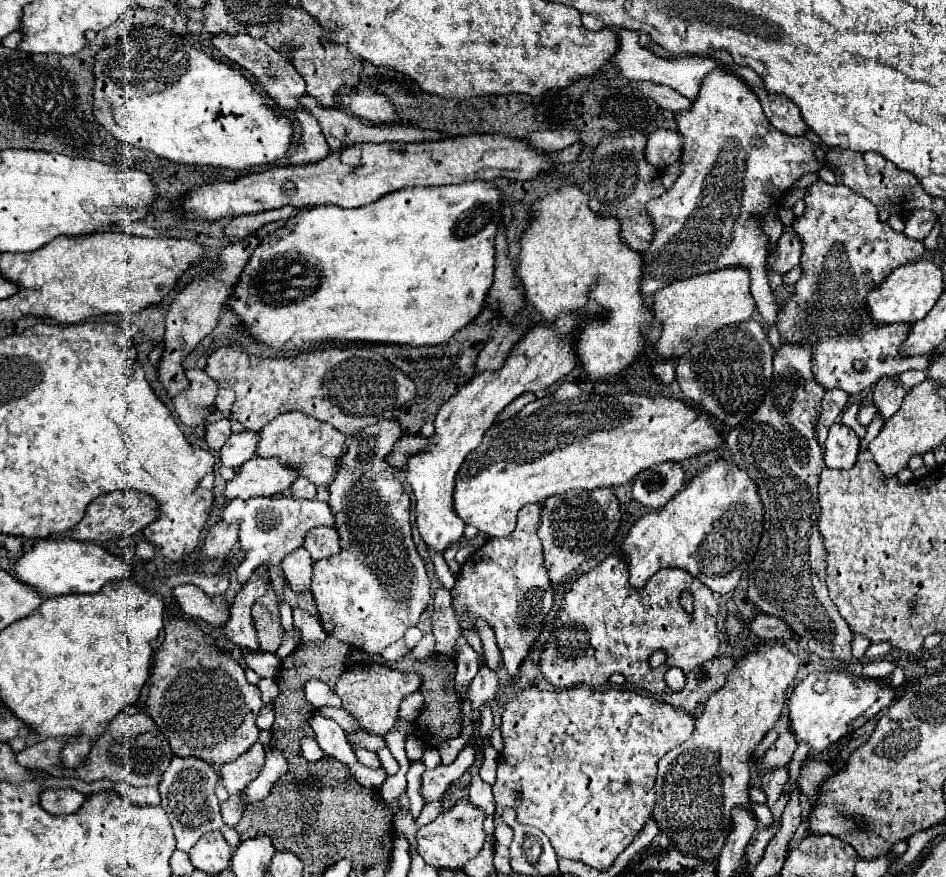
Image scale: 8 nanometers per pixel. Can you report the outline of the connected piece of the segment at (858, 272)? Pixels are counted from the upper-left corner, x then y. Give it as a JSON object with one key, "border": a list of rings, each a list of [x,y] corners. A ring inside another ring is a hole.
{"border":[[[824,180],[814,182],[806,188],[806,210],[800,218],[794,222],[794,230],[798,238],[804,242],[802,252],[802,278],[796,282],[796,292],[788,300],[786,308],[778,314],[778,332],[780,338],[788,342],[798,344],[812,344],[814,356],[812,356],[812,372],[818,384],[822,384],[826,390],[840,388],[848,394],[858,394],[864,388],[870,388],[876,384],[882,376],[896,376],[906,370],[928,370],[930,354],[916,356],[916,358],[900,358],[898,346],[910,332],[908,324],[884,324],[874,326],[874,322],[868,318],[868,310],[864,306],[866,294],[870,288],[874,288],[878,282],[882,282],[894,268],[916,262],[924,254],[924,244],[912,238],[906,238],[900,232],[894,232],[886,222],[878,220],[876,206],[866,200],[864,196],[852,192],[848,186],[832,186]],[[862,362],[864,370],[856,370],[854,364]]]}

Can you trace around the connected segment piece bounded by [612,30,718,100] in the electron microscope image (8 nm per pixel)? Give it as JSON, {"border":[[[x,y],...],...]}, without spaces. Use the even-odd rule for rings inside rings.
{"border":[[[618,30],[618,38],[620,38],[620,46],[618,52],[612,56],[612,66],[628,80],[648,80],[648,82],[656,82],[656,84],[664,84],[674,88],[676,92],[680,92],[682,96],[686,96],[688,100],[694,100],[698,94],[698,86],[702,82],[702,78],[714,68],[718,66],[716,60],[712,58],[702,58],[702,56],[678,56],[678,58],[660,58],[656,56],[652,50],[644,48],[638,40],[640,34],[632,32],[632,30]]]}

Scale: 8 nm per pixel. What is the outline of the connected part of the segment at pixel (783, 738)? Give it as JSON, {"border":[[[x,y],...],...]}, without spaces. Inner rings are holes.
{"border":[[[786,710],[782,712],[782,716],[778,718],[778,728],[780,728],[780,736],[778,740],[774,742],[774,746],[764,754],[764,758],[760,760],[760,774],[770,770],[770,768],[778,768],[778,766],[786,766],[796,750],[796,744],[794,744],[794,738],[790,736],[788,732],[788,714]]]}

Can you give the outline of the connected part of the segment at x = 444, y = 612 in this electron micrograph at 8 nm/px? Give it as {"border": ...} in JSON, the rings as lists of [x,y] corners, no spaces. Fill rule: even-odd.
{"border":[[[438,588],[434,596],[434,612],[432,612],[432,628],[436,636],[436,650],[442,654],[452,654],[456,638],[462,634],[450,606],[452,594],[448,588]]]}

